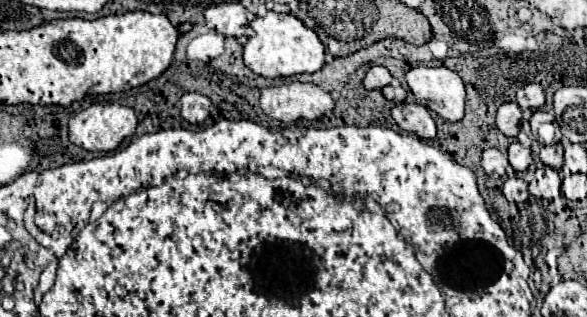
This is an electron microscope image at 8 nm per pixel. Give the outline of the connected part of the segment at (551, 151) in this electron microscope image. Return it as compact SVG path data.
M557 142L557 144L551 144L551 146L543 146L541 148L541 160L547 166L553 166L555 170L561 170L561 164L563 164L563 144Z

